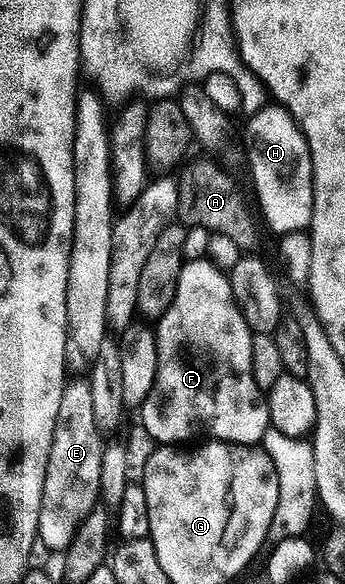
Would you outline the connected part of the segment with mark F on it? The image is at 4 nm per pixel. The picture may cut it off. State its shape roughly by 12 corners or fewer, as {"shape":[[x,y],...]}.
{"shape":[[185,261],[138,407],[164,447],[259,446],[252,326],[228,273]]}

